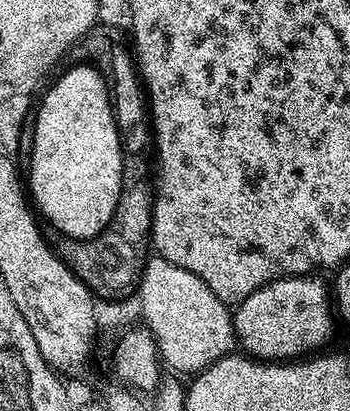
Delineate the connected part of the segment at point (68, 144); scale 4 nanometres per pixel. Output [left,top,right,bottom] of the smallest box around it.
[27,63,122,240]

